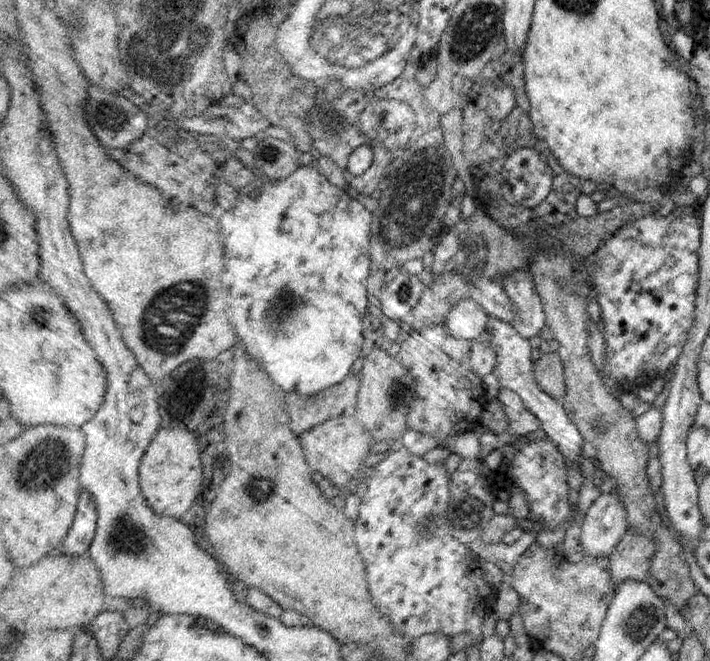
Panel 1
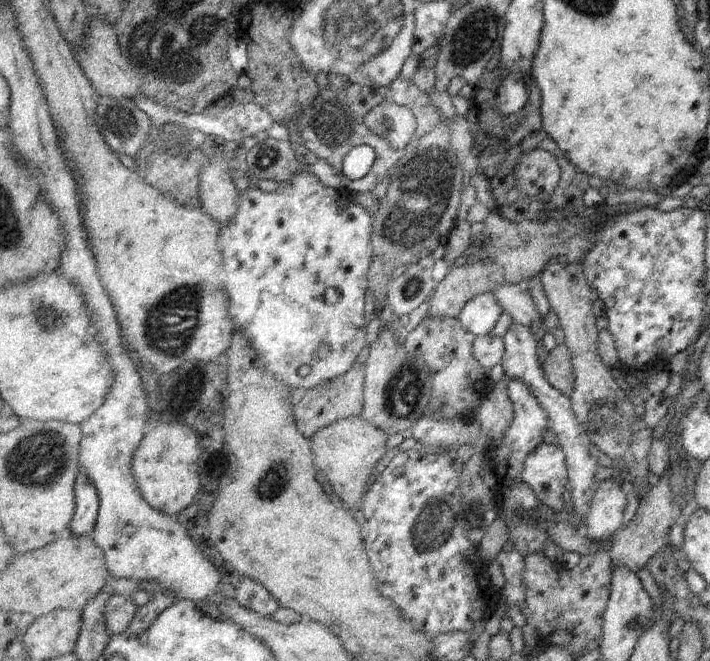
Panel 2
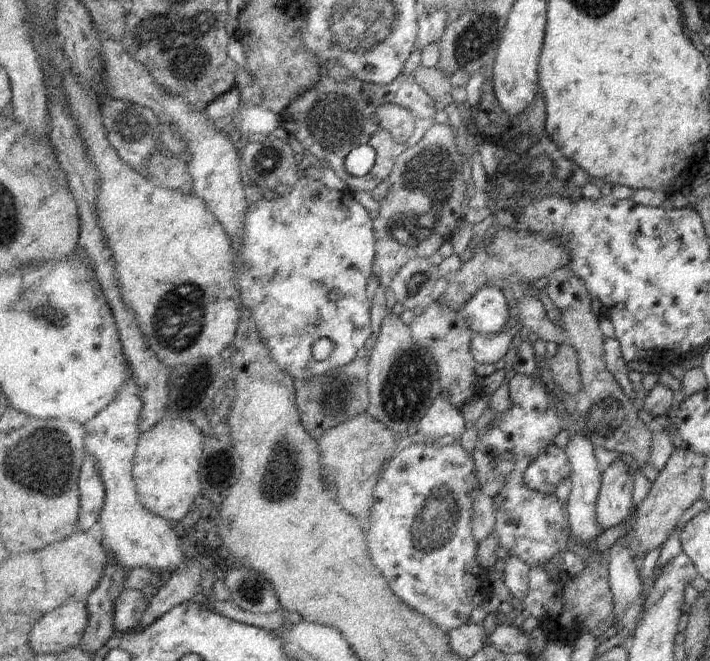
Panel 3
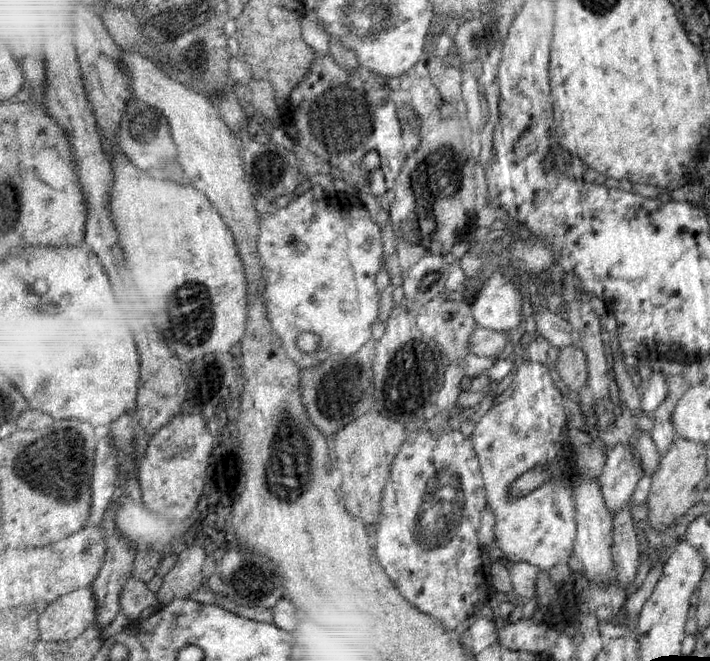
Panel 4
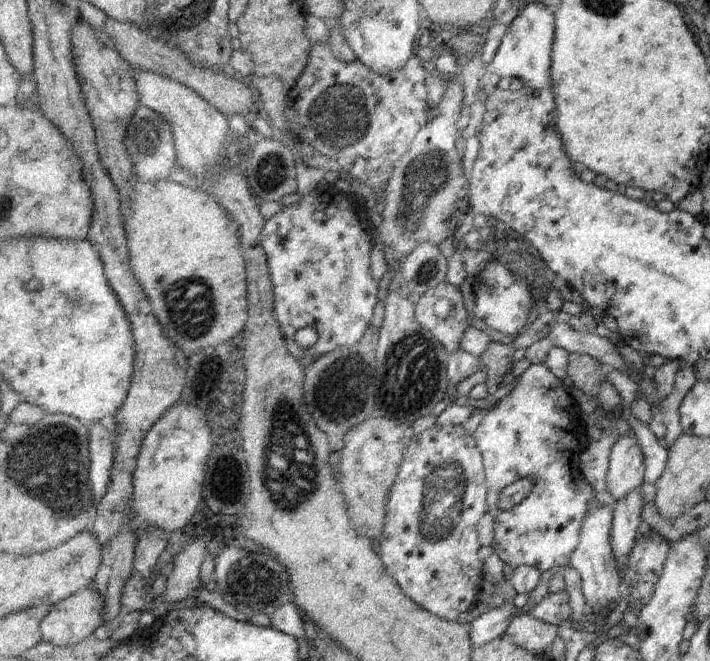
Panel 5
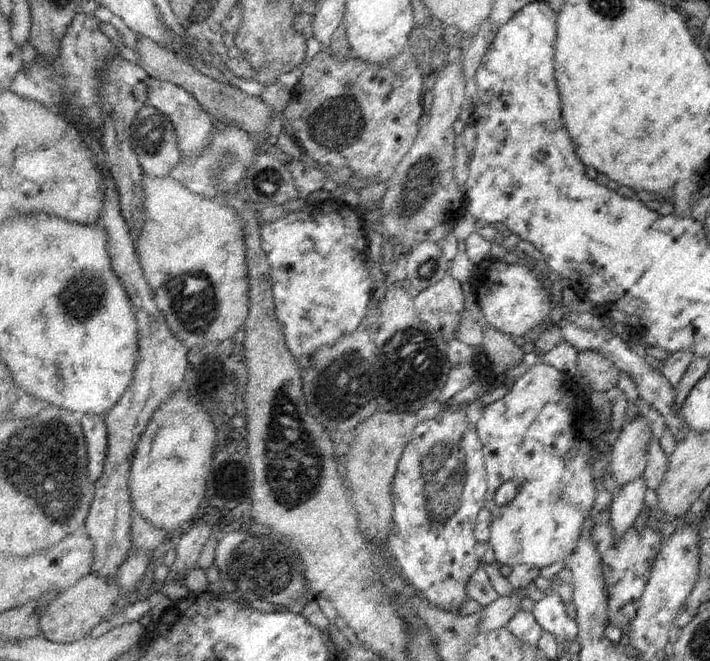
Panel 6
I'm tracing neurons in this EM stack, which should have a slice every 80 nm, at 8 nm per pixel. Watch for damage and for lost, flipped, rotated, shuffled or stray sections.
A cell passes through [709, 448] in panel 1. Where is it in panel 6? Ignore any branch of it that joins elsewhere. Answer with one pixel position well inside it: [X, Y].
[709, 404]

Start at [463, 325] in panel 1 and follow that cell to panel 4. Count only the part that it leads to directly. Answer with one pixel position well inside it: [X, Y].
[499, 307]

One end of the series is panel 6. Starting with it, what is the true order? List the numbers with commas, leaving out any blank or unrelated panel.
6, 5, 4, 3, 2, 1

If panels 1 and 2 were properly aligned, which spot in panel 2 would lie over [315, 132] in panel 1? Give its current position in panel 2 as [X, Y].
[313, 132]

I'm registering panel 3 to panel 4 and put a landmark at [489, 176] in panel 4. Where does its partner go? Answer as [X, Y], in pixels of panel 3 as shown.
[480, 177]

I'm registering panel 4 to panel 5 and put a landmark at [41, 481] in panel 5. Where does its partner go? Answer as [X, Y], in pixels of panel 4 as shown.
[50, 482]

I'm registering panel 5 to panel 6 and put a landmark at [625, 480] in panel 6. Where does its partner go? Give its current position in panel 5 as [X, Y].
[627, 479]

